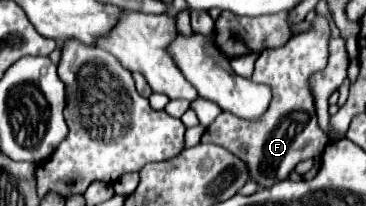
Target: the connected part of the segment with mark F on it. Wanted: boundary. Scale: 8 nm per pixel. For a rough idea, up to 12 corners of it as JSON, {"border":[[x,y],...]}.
{"border":[[328,19],[256,59],[272,89],[260,121],[222,111],[200,143],[248,163],[260,189],[330,141],[308,79],[328,61]]}

